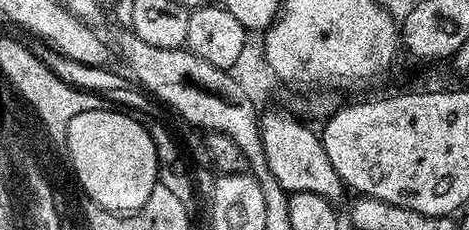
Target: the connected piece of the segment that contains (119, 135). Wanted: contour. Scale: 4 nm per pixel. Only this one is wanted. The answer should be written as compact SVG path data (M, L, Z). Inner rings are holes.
M110 107L103 110L81 111L73 115L67 125L66 153L70 157L69 165L73 170L74 180L81 186L82 192L101 208L113 214L130 214L141 208L159 180L161 166L150 128L146 124L143 126L138 119L138 116L130 112Z

